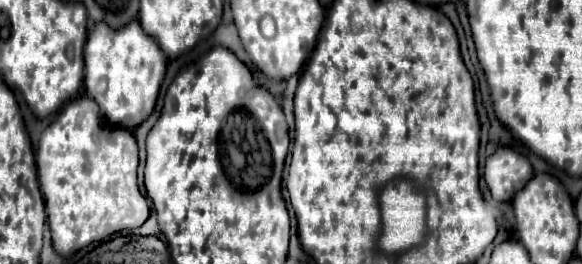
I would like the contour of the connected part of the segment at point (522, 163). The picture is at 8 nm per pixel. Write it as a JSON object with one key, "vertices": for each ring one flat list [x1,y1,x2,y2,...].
{"vertices":[[498,147,486,159,484,179,496,201,510,201,514,193,520,191,526,185,526,181,530,181,530,177,530,161,510,147]]}

